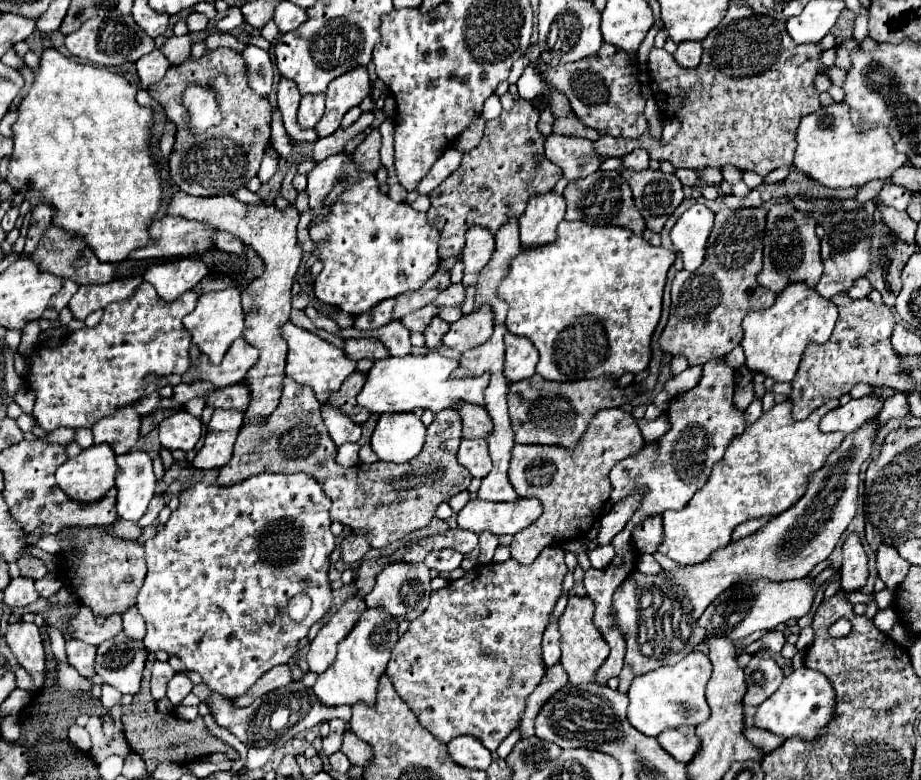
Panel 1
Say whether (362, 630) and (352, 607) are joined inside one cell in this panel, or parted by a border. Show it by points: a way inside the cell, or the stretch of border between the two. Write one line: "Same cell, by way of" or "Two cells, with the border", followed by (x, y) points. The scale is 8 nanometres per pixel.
Two cells, with the border (319, 675), (323, 674), (334, 661), (338, 644), (350, 633), (354, 622), (357, 622), (359, 615), (365, 612), (367, 607)

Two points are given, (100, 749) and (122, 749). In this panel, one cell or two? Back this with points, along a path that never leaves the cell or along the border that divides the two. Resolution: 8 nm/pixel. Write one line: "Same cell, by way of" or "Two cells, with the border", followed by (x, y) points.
Same cell, by way of (111, 750)

